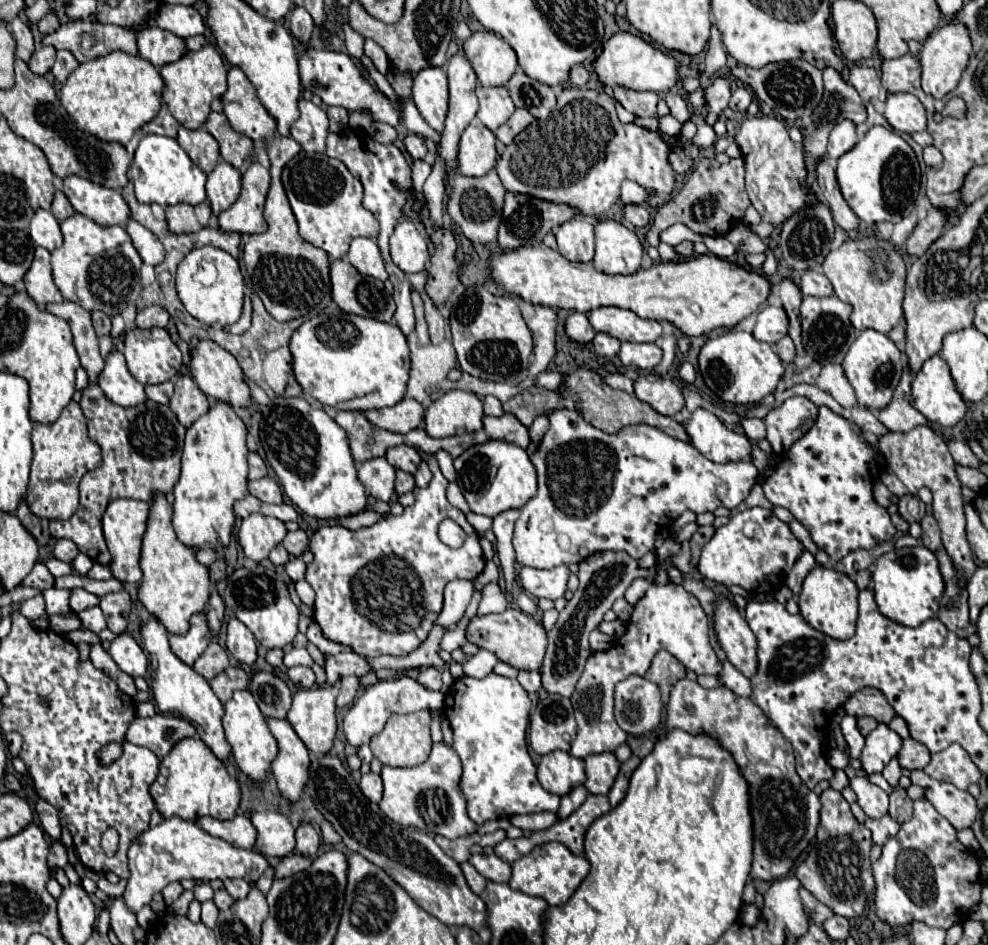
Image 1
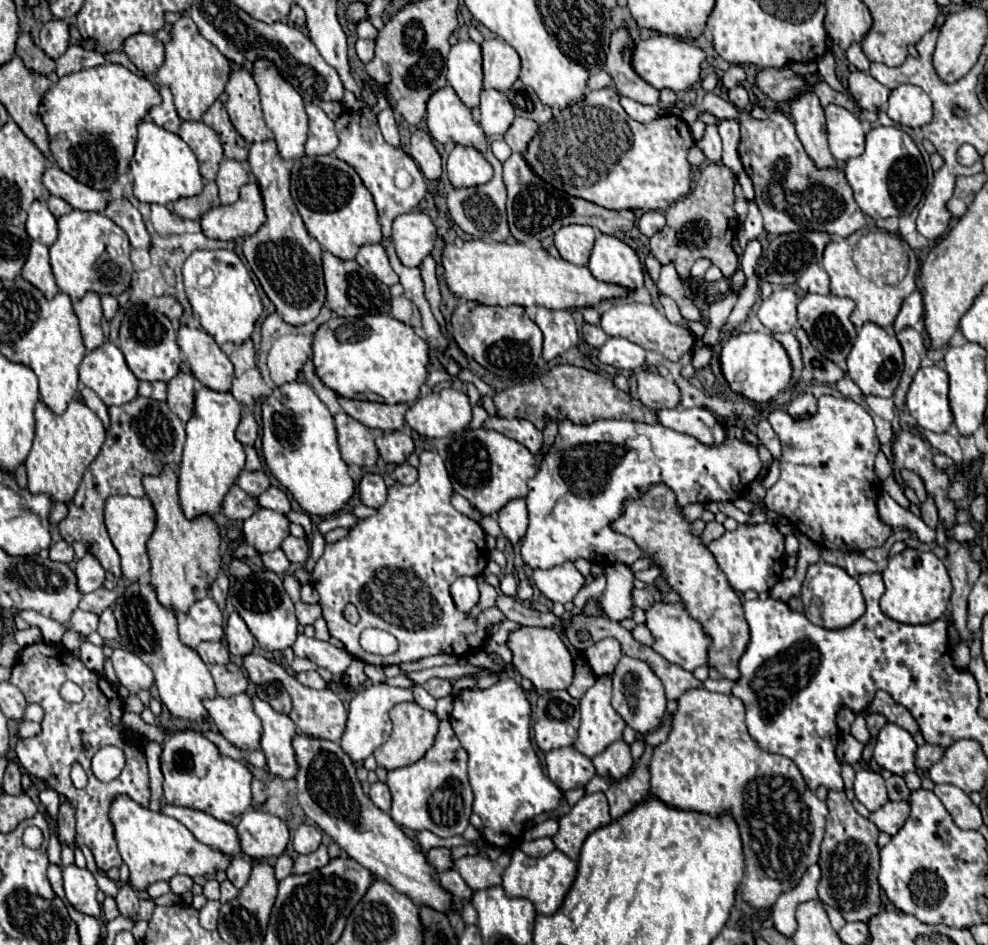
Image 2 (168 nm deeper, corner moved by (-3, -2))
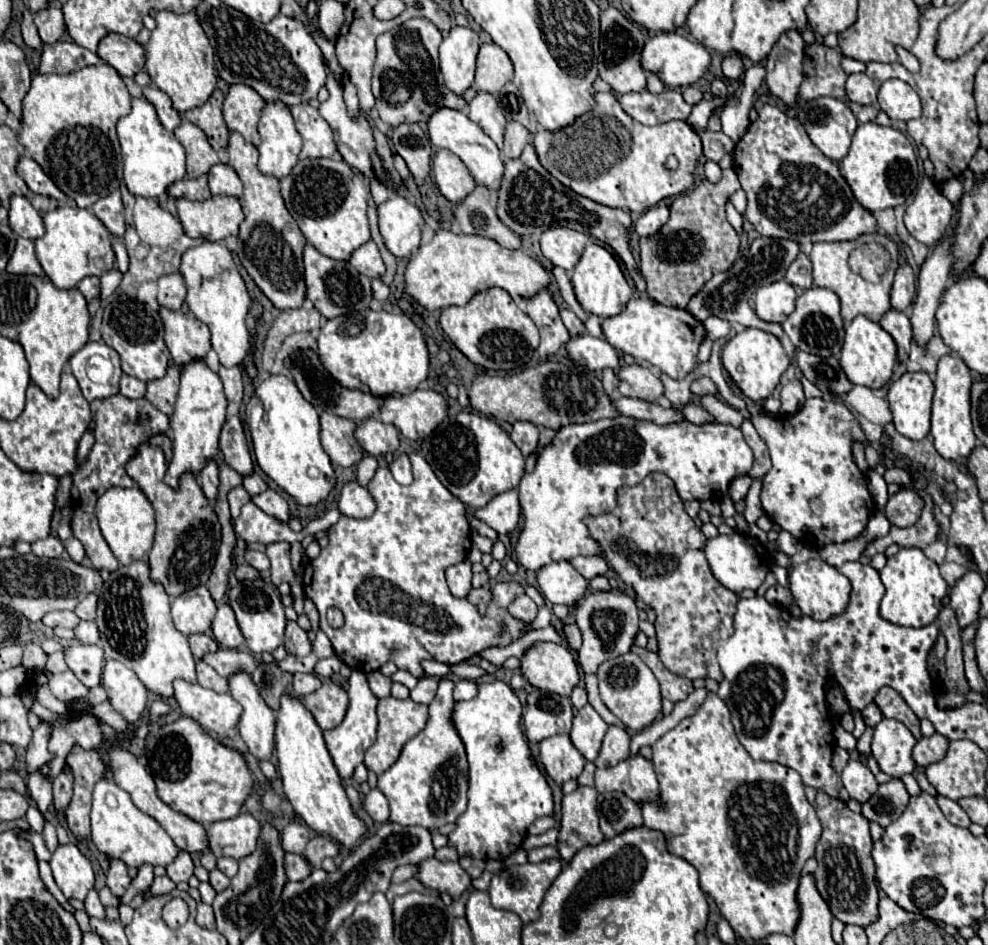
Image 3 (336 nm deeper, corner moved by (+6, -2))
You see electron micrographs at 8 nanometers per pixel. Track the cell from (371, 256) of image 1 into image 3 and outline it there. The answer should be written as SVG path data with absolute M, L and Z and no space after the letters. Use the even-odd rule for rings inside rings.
M373 240L365 242L361 248L357 248L351 258L349 258L349 264L363 276L369 276L369 278L381 278L385 274L385 264L381 260L381 254L375 246Z

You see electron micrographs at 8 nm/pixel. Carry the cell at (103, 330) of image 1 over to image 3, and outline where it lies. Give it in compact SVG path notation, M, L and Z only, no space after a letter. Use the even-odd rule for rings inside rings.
M115 268L115 270L111 270L111 272L105 272L103 276L101 276L101 300L105 300L105 298L109 298L113 292L115 292L115 288L121 284L121 278L123 278L123 274Z

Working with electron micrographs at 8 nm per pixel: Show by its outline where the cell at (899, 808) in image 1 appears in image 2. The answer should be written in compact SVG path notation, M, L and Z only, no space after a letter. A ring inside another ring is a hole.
M890 776L886 780L886 790L888 790L888 796L892 800L904 800L904 798L910 796L910 790L908 790L908 786L906 786L902 776Z

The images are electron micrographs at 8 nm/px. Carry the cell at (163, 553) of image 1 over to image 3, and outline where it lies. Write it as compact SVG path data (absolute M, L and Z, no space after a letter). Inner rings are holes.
M165 434L153 436L139 448L139 454L127 462L127 474L139 484L155 510L157 530L149 552L149 576L153 582L163 584L167 594L175 598L183 594L183 590L193 588L195 582L207 584L211 566L215 564L215 544L221 544L221 526L193 474L183 474L177 492L165 484L163 478L169 466L165 454L167 448L171 448L171 442Z

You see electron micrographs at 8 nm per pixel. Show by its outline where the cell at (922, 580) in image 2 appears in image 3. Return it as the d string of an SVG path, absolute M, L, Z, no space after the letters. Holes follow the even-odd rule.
M901 548L895 556L887 560L879 576L887 590L881 600L881 616L887 622L897 626L921 628L937 620L937 614L941 610L941 598L947 594L949 586L941 578L937 564L929 560L919 548Z

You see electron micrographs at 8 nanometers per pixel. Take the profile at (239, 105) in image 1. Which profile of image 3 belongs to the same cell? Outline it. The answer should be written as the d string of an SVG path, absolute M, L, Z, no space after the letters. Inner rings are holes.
M235 84L229 86L229 92L223 102L223 118L231 132L241 134L247 142L259 144L257 120L263 108L263 98L251 90L251 86Z

